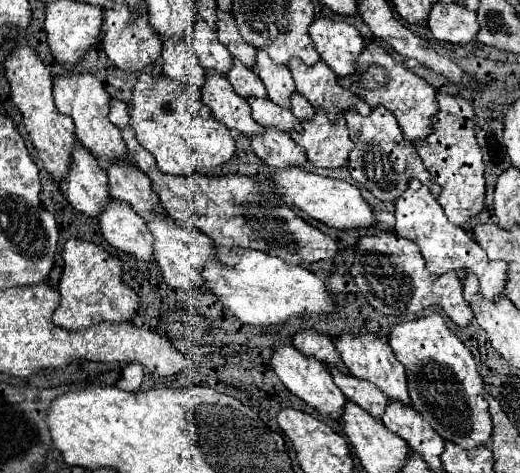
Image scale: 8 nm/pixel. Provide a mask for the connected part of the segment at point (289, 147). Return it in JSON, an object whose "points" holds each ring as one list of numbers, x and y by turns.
{"points":[[267,130,251,140,253,152,267,164,275,168,285,166,303,166,307,168,307,158,301,146,291,138,291,134,283,134,281,130]]}

